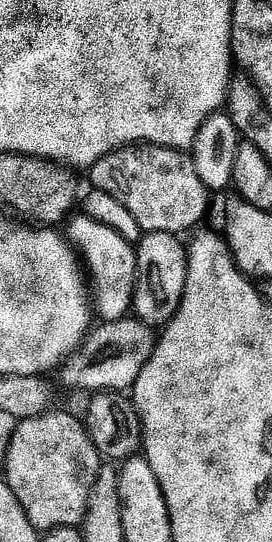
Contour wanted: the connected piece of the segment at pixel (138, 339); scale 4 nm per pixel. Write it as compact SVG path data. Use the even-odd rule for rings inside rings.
M137 318L99 323L81 345L62 361L60 373L63 386L85 394L111 390L125 393L133 389L136 378L140 378L140 370L144 370L154 352L156 340L150 336L153 336L151 329Z

